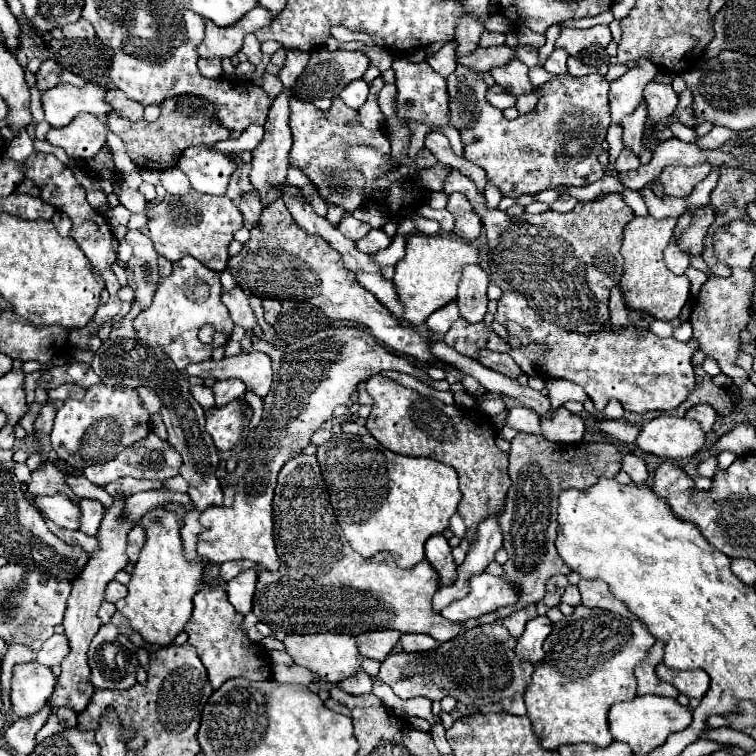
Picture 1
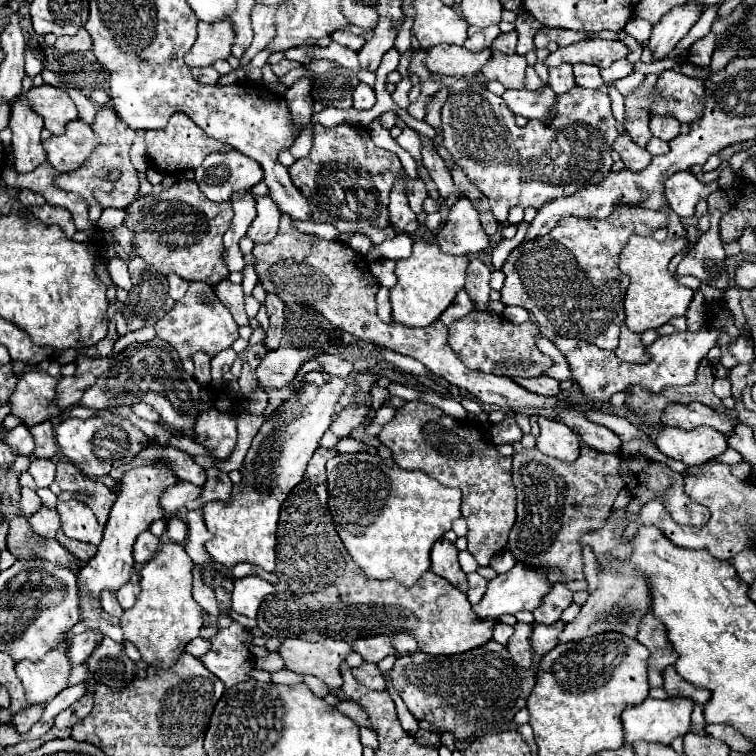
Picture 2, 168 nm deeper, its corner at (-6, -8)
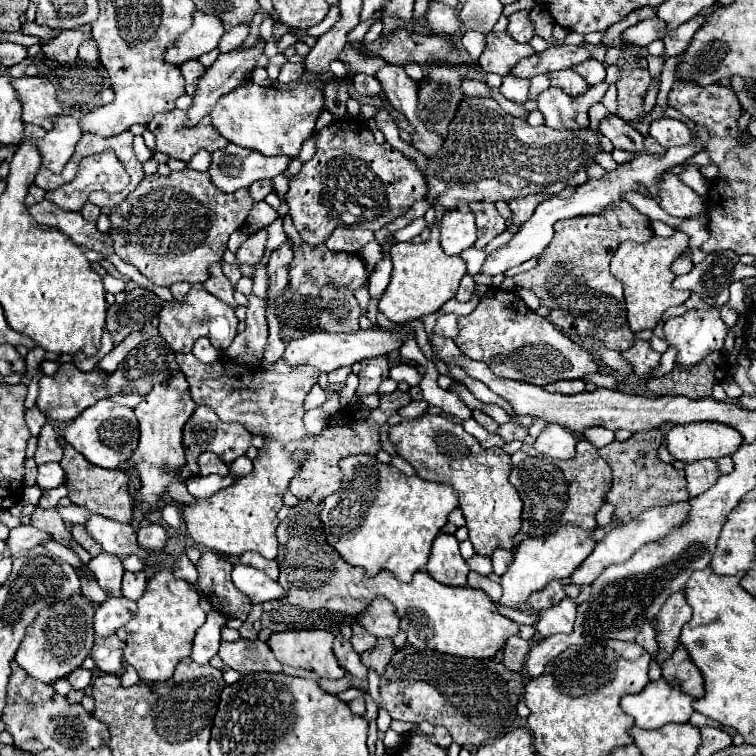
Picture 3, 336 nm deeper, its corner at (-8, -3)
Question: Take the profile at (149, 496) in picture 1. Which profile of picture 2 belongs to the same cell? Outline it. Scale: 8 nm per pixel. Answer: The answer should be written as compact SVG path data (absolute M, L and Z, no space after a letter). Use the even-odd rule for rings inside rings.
M176 483L174 487L168 487L162 495L162 507L166 513L176 515L178 511L184 509L186 501L192 501L202 495L202 487L196 487L192 483Z

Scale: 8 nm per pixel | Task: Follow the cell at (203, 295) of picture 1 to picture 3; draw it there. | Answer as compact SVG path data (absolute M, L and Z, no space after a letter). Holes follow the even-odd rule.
M194 284L190 288L190 292L186 294L186 300L168 302L162 308L158 318L160 318L160 324L158 324L160 336L172 346L174 352L182 352L182 354L188 354L192 350L194 342L202 336L206 336L212 342L212 346L216 346L218 350L226 350L230 346L230 342L234 340L234 336L238 334L238 330L236 330L238 318L234 314L234 308L228 306L226 302L218 300L210 292L206 292L202 284Z

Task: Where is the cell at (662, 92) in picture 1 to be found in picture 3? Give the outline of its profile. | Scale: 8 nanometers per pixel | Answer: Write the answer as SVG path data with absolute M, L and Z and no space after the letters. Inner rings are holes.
M658 118L650 124L650 136L656 138L664 148L682 146L690 142L690 130L686 122L676 118Z

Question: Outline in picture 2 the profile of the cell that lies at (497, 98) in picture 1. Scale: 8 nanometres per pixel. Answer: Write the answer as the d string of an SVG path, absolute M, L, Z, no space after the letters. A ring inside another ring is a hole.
M544 87L540 91L530 89L506 89L502 99L506 101L508 109L514 115L522 115L526 119L538 119L538 121L550 121L554 115L556 95L550 87Z

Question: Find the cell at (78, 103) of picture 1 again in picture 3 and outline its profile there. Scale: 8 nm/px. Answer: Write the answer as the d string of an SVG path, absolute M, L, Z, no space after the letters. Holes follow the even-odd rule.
M22 76L14 80L16 92L22 102L22 120L26 124L38 124L46 130L52 130L52 116L64 112L56 98L56 88L46 76Z

